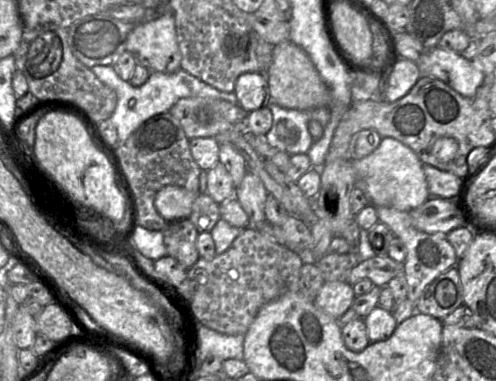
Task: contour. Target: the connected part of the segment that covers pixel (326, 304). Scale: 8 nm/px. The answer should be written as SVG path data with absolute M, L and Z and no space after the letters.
M325 281L314 299L315 305L338 320L355 299L353 285L347 281Z

